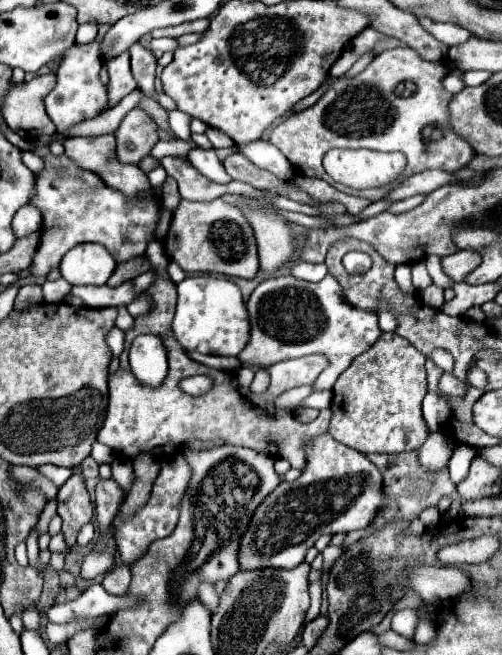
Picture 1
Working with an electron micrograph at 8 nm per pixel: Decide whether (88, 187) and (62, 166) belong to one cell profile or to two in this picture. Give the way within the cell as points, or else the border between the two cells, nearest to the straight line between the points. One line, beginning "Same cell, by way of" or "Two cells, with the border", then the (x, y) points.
Same cell, by way of (72, 182)

